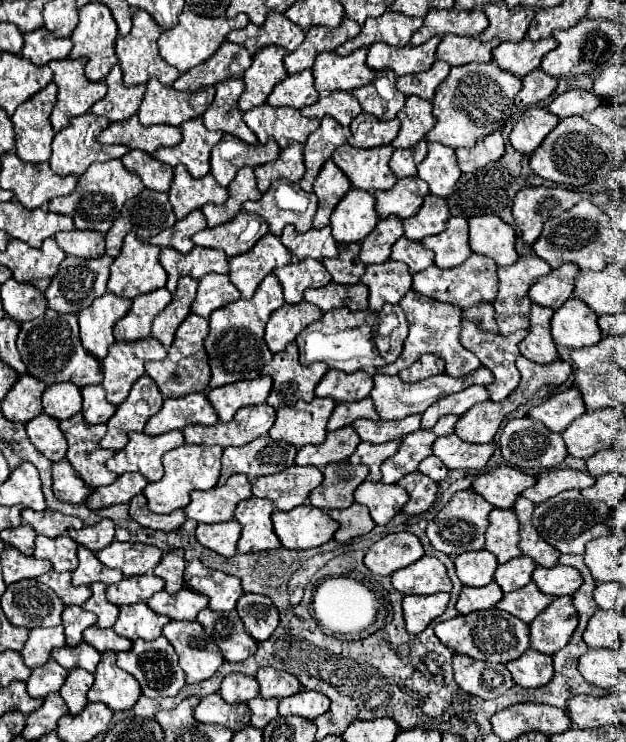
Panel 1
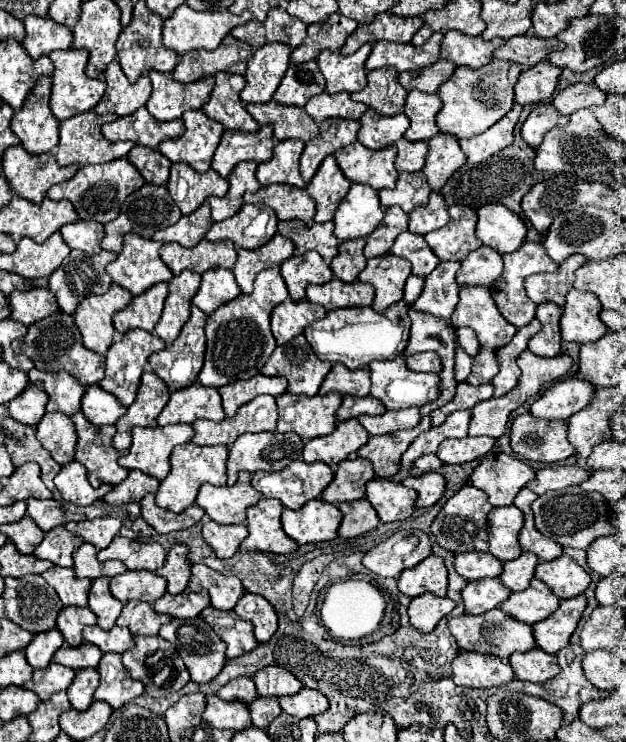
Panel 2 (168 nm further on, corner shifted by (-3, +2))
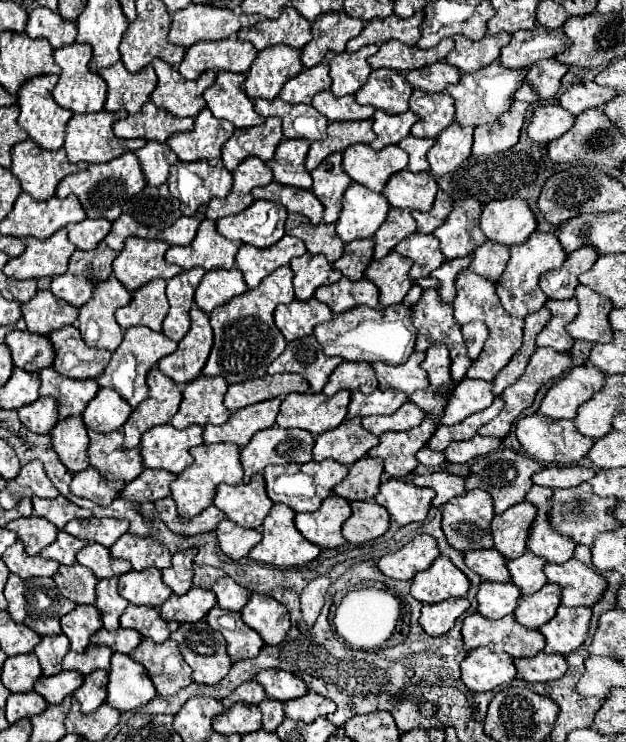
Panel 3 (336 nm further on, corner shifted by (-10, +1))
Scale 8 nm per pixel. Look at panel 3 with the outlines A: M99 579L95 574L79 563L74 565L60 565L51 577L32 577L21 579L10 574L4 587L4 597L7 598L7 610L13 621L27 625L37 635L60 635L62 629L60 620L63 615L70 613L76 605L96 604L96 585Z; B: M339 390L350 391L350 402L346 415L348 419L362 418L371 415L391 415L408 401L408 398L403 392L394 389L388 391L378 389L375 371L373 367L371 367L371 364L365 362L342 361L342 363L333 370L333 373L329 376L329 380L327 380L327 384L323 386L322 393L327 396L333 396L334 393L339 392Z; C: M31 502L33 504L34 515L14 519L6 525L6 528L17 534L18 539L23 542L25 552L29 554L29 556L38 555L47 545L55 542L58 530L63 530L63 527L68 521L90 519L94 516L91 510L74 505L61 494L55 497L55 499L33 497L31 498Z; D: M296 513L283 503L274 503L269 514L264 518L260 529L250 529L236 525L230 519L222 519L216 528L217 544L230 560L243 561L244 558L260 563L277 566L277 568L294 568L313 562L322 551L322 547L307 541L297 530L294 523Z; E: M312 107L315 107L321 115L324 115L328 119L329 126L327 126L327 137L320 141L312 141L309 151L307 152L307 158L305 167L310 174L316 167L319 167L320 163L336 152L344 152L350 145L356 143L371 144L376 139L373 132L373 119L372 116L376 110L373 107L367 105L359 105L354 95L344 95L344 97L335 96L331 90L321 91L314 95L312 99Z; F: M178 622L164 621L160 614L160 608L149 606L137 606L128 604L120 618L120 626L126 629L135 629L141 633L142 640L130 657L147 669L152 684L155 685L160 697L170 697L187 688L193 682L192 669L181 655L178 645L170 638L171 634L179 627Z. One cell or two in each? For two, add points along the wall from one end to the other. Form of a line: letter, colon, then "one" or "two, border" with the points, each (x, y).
A: two, border (51, 578), (54, 580), (56, 587), (76, 604)
B: two, border (377, 388), (370, 393), (358, 390), (350, 391)
C: two, border (34, 515), (48, 519), (58, 529)
D: two, border (260, 528), (261, 538), (248, 551), (247, 556)
E: two, border (371, 118), (350, 120), (330, 122)
F: two, border (142, 638), (151, 638), (156, 642), (169, 639)

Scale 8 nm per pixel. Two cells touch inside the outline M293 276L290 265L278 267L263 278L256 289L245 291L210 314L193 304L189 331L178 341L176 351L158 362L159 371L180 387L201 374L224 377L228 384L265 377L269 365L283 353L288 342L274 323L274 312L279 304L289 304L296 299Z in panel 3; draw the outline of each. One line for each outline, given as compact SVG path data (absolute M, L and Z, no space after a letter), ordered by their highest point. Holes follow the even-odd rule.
M290 265L278 267L263 278L256 289L245 291L225 305L213 309L209 320L214 333L214 343L202 375L224 377L228 384L235 384L263 378L268 374L269 365L283 353L288 342L274 323L274 312L279 304L289 304L296 299L293 276Z
M193 304L190 319L190 329L185 337L178 341L176 351L163 357L157 364L159 371L180 387L202 374L214 343L209 314Z

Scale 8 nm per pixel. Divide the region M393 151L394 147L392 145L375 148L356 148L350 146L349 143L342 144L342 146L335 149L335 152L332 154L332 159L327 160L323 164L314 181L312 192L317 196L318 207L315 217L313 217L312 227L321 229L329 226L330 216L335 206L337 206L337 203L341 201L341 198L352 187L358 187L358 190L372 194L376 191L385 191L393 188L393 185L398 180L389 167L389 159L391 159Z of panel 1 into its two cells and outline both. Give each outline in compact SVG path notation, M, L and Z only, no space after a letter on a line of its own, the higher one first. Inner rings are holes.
M342 144L332 154L332 162L349 178L352 187L374 194L393 188L398 178L389 167L392 145L375 148L356 148Z
M332 159L327 160L314 181L312 192L317 196L318 207L312 221L313 228L329 226L331 213L350 188L352 184L345 173L332 162Z

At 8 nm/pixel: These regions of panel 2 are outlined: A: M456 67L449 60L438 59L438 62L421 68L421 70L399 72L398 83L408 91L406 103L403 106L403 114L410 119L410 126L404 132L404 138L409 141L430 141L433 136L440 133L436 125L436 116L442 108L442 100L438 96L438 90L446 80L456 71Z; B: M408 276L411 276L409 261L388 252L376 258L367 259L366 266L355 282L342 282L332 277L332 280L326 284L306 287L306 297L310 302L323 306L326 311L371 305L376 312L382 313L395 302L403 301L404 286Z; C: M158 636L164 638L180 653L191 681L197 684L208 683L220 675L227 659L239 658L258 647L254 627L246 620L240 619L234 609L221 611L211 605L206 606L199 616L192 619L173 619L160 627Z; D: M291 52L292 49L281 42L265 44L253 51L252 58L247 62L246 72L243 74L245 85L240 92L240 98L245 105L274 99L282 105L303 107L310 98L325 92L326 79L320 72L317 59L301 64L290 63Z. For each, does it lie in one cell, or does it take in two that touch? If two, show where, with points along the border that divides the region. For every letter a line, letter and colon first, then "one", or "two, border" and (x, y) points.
A: two, border (408, 91), (410, 89), (418, 89), (427, 93), (437, 93)
B: two, border (357, 280), (367, 282), (372, 286), (374, 296), (371, 305)
C: two, border (200, 614), (225, 644), (224, 653), (226, 659)
D: two, border (291, 63), (273, 92), (273, 98)

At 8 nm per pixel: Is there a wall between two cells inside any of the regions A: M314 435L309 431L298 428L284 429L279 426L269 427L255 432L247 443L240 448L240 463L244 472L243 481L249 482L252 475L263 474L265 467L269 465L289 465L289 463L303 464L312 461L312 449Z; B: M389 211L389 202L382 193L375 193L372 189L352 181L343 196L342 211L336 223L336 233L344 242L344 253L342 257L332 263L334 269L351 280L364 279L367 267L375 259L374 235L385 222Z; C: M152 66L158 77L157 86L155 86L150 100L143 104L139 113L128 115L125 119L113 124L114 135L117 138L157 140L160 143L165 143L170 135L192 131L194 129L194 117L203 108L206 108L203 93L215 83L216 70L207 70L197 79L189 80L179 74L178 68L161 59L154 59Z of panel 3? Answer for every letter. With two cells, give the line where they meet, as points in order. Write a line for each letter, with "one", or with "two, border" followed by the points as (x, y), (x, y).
A: one
B: two, border (373, 238), (358, 238), (344, 243)
C: two, border (149, 100), (160, 109), (171, 112), (175, 116), (191, 116), (193, 118)

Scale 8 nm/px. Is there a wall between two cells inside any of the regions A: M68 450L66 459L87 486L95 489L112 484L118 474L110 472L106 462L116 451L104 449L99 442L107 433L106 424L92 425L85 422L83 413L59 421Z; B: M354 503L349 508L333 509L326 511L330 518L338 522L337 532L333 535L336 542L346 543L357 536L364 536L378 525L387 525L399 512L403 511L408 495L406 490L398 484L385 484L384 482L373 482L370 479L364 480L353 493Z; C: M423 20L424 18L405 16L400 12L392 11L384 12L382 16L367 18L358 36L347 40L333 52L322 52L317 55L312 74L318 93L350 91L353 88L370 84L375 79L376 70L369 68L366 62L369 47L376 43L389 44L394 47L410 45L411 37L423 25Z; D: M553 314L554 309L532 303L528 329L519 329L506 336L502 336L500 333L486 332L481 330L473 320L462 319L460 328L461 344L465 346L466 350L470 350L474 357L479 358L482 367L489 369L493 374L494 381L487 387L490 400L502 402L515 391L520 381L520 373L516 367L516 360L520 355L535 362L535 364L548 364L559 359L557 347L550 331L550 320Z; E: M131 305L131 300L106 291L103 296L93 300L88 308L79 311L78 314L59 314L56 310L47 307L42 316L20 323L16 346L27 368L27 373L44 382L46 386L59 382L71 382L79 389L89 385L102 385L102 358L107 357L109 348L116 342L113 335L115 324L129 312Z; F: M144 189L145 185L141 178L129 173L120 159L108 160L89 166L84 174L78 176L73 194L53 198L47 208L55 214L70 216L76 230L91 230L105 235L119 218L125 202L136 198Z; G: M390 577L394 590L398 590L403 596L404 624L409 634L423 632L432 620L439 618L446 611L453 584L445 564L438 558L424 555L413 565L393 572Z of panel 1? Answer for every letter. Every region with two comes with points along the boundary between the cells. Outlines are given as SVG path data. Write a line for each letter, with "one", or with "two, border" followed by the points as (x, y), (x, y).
A: one
B: two, border (354, 503), (357, 502), (363, 505), (368, 510), (375, 524)
C: two, border (368, 47), (358, 47), (347, 55), (340, 55), (333, 51)
D: two, border (528, 329), (525, 337), (517, 345), (520, 354)
E: two, border (77, 314), (81, 345), (88, 353), (100, 361)
F: one
G: two, border (449, 593), (438, 591), (432, 594), (410, 594), (403, 597)

